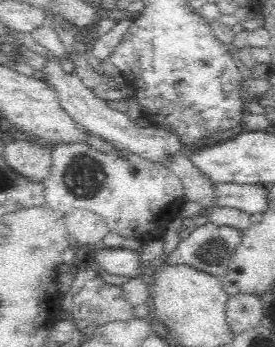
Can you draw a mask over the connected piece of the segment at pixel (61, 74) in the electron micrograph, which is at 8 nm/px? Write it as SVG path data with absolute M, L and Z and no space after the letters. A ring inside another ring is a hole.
M45 57L45 60L46 63L41 70L44 73L43 80L54 89L60 106L68 114L68 117L86 133L104 138L104 140L111 142L115 148L125 148L142 158L162 163L166 160L166 156L184 149L180 136L175 134L171 128L167 128L167 126L155 127L154 125L146 128L140 127L126 113L108 107L101 97L86 88L80 77L66 74L60 59L52 60L52 58Z

